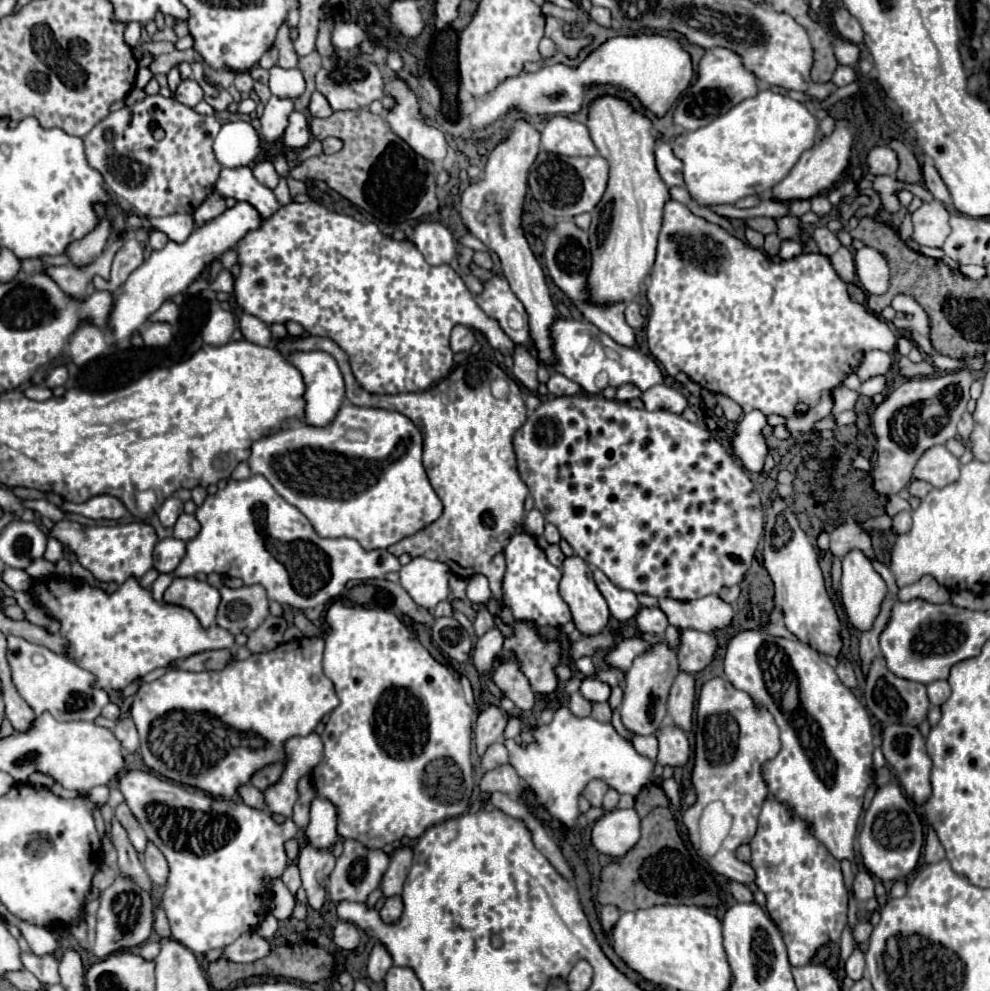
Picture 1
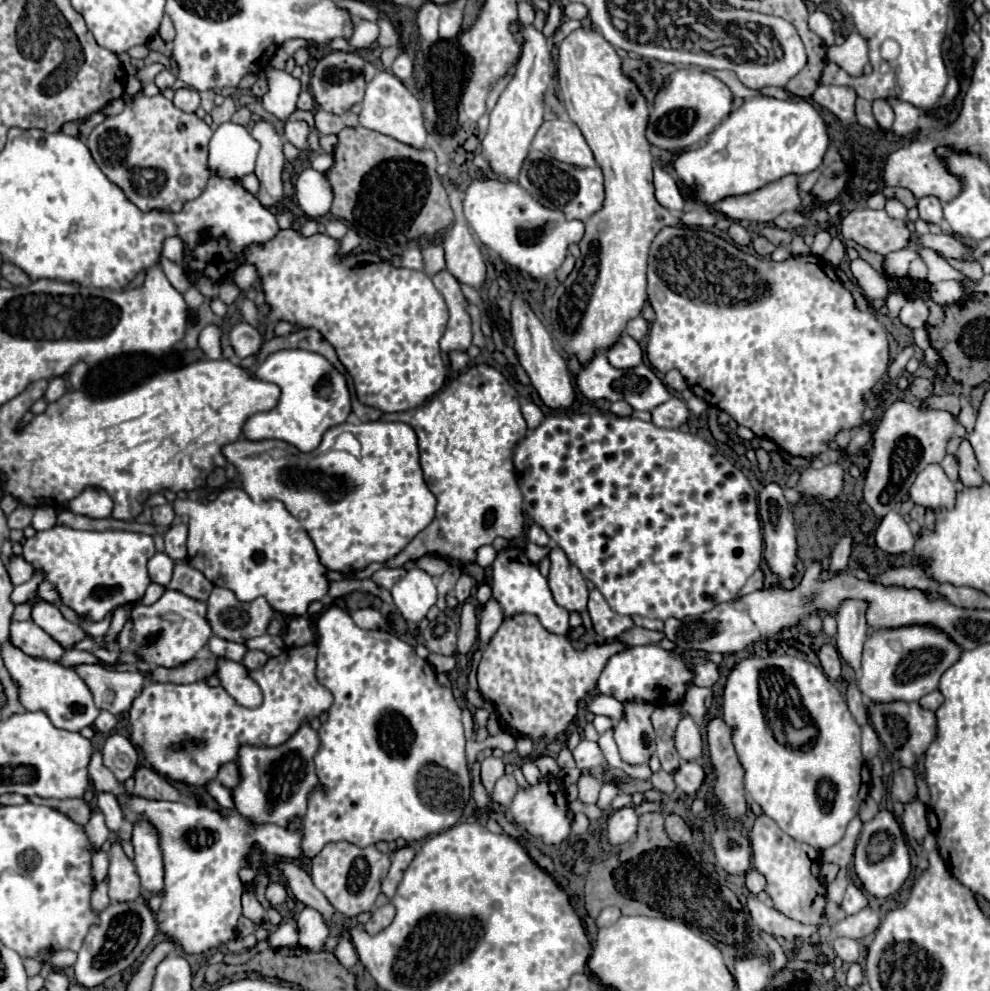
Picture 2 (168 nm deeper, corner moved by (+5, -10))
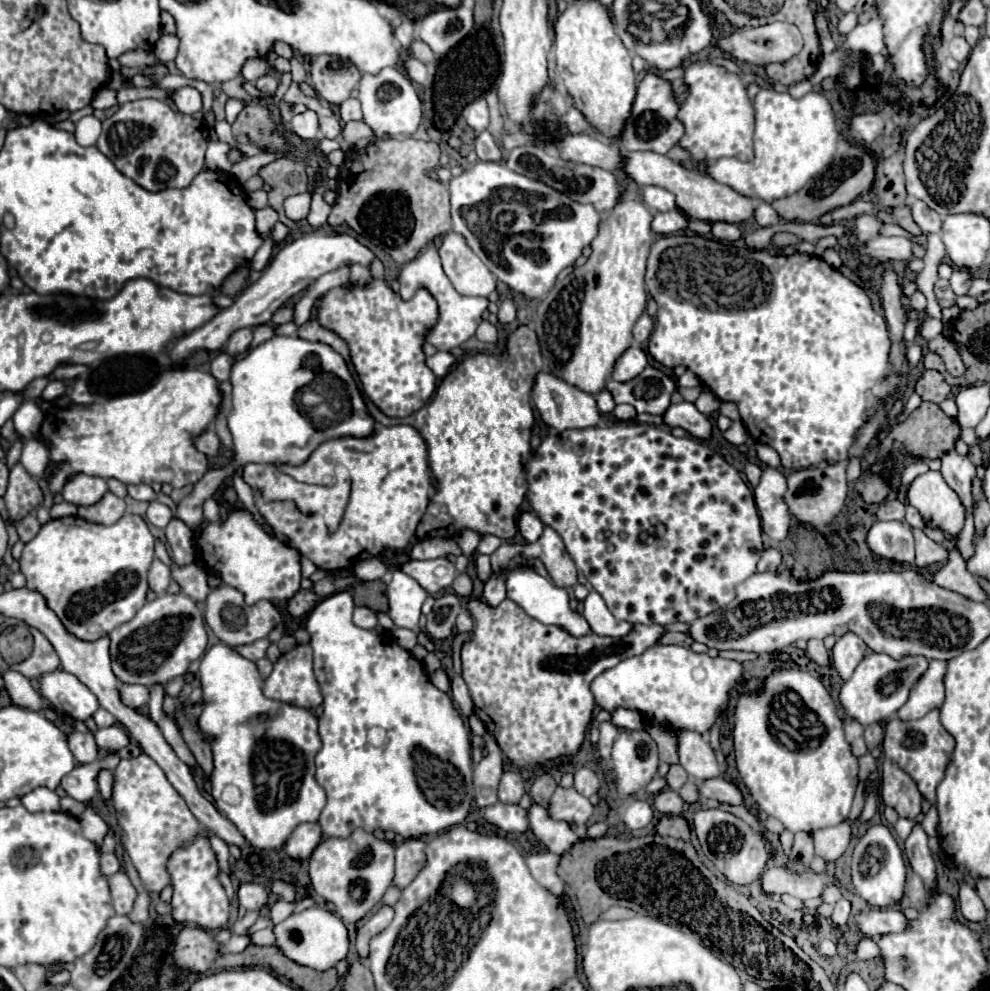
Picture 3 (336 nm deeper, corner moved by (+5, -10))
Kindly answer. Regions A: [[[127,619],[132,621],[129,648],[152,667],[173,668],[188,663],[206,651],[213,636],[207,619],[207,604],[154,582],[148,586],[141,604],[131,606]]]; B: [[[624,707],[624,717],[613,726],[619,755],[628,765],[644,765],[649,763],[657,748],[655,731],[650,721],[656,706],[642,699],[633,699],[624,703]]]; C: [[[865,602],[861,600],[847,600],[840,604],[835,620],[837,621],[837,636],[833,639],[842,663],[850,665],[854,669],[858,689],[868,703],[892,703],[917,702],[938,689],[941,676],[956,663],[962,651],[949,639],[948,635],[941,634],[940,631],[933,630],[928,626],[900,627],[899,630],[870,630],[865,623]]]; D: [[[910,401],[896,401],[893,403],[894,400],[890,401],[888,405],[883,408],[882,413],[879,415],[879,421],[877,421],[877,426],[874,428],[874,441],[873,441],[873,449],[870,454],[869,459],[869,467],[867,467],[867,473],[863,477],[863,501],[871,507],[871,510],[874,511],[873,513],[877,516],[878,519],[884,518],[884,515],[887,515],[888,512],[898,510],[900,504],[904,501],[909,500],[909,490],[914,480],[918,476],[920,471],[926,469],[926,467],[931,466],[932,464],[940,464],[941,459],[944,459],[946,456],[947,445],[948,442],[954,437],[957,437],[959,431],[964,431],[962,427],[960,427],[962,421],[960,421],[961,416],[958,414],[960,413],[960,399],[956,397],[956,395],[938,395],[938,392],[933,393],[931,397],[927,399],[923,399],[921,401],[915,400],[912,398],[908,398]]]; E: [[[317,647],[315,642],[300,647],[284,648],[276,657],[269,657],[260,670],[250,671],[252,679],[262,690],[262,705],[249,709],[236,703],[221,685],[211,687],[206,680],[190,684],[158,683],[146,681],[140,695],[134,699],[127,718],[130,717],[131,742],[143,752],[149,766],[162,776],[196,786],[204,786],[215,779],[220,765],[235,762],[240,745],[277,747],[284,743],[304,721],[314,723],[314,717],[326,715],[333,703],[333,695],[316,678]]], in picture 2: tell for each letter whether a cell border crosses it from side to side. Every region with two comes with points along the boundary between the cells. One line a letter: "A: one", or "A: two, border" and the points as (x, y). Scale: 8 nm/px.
A: two, border (166, 588), (152, 604), (141, 604)
B: one
C: two, border (870, 630), (862, 645), (860, 667), (857, 673)
D: two, border (920, 401), (925, 408), (947, 410), (959, 420)
E: one

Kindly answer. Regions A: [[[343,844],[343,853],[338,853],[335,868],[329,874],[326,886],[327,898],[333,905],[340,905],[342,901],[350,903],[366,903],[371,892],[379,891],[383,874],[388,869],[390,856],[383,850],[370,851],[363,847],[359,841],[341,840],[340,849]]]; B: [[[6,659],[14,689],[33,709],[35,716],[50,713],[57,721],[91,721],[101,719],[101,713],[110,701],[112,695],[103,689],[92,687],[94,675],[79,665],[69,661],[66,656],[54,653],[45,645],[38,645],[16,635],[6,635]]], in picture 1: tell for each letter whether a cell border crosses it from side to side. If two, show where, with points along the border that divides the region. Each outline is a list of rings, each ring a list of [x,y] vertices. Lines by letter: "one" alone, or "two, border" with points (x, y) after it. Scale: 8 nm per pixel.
A: one
B: one

